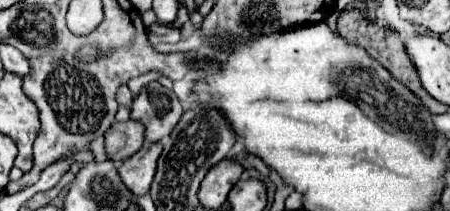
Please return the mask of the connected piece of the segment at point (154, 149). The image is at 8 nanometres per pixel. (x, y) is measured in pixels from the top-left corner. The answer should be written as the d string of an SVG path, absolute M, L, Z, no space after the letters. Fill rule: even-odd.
M161 143L145 145L133 157L129 157L121 163L119 175L129 191L133 191L135 195L145 195L149 191L161 151L163 151Z

